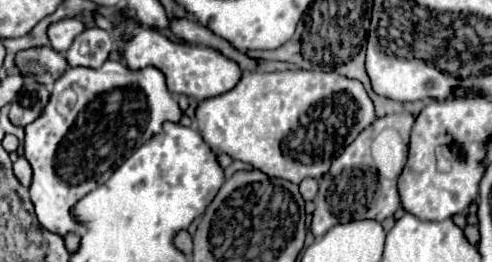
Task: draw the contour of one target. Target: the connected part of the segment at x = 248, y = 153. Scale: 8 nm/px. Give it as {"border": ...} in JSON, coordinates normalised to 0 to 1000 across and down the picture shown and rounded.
{"border":[[[494,271],[486,317],[470,347],[445,370],[413,378],[400,401],[396,439],[409,523],[425,561],[461,584],[470,607],[506,622],[547,676],[583,683],[591,698],[612,698],[620,676],[652,683],[673,615],[762,462],[758,385],[730,309],[657,271]]]}

